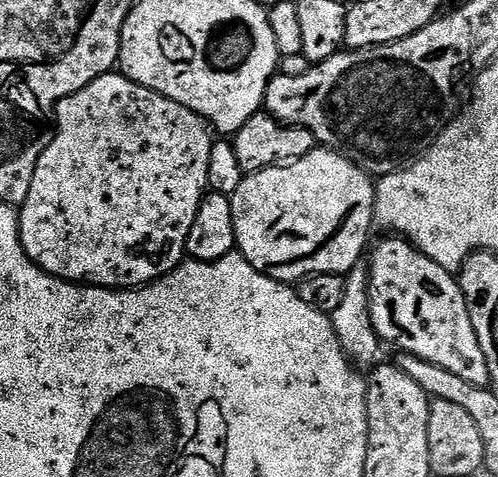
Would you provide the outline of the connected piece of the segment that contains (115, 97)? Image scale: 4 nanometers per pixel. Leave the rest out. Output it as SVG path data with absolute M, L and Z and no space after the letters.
M112 70L101 78L89 82L89 86L77 90L77 94L69 94L64 98L55 108L54 127L49 146L37 162L37 170L33 170L33 182L29 186L29 194L18 209L19 240L23 243L28 258L45 269L50 276L60 276L62 280L88 286L120 290L151 284L183 263L193 218L197 218L199 204L208 191L209 154L213 143L213 129L209 121L198 116L193 110L181 106L181 102L173 102L173 98L165 98L165 94L157 94L133 82L128 76Z

